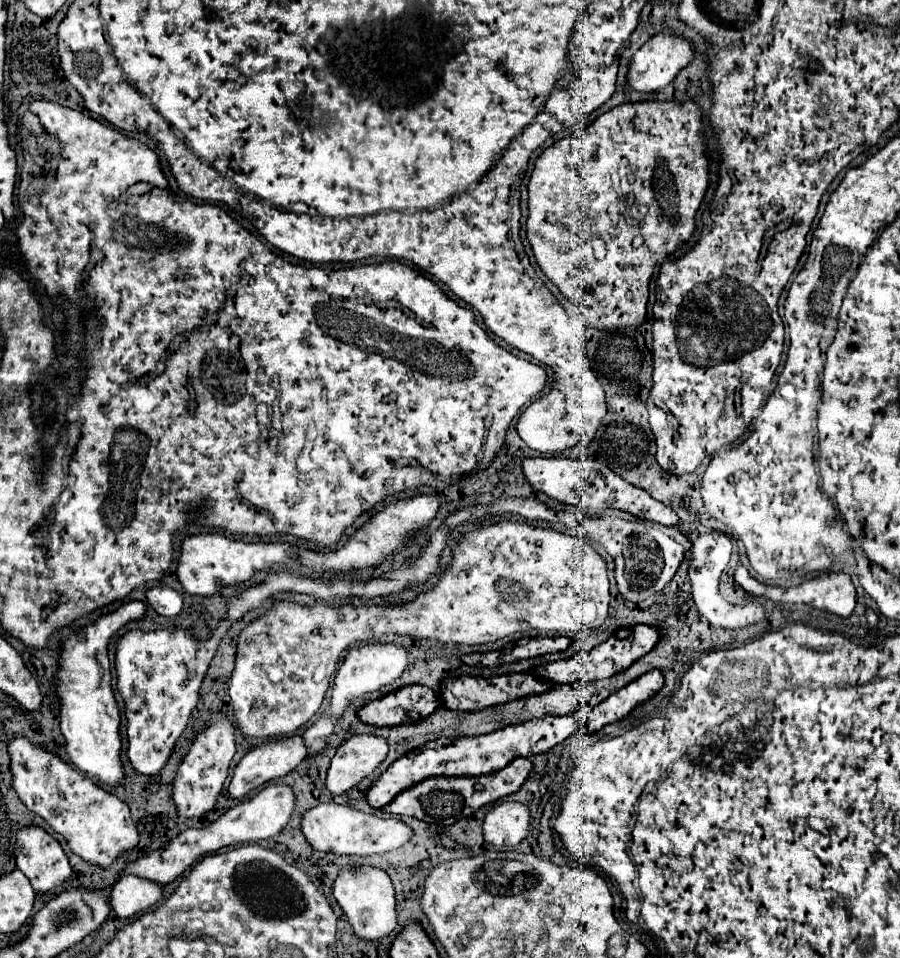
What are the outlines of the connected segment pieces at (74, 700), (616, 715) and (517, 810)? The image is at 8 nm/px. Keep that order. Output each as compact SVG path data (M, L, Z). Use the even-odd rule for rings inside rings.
M127 602L115 612L87 624L79 634L71 634L63 642L63 652L59 656L57 692L61 696L61 732L67 742L67 756L85 776L97 778L97 782L111 788L123 782L125 770L121 762L121 716L111 688L107 644L117 634L117 630L125 628L129 622L143 620L145 614L145 602Z
M653 670L617 690L613 694L613 722L627 718L633 708L651 700L663 686L663 674L659 670Z
M497 802L497 806L485 816L483 832L485 840L495 846L515 846L527 836L529 810L519 802Z

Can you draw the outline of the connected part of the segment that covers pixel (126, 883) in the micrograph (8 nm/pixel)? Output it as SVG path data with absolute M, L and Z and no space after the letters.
M133 874L123 876L111 892L111 908L117 918L133 918L147 908L153 908L163 896L163 884L137 878Z

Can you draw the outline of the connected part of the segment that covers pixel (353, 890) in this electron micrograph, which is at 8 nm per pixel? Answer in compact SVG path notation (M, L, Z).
M373 866L343 870L335 880L333 896L347 914L355 936L359 936L361 940L383 940L397 928L395 890L387 872Z

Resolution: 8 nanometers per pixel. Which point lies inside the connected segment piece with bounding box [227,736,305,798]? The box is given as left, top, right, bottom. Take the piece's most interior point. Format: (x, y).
(273, 760)

